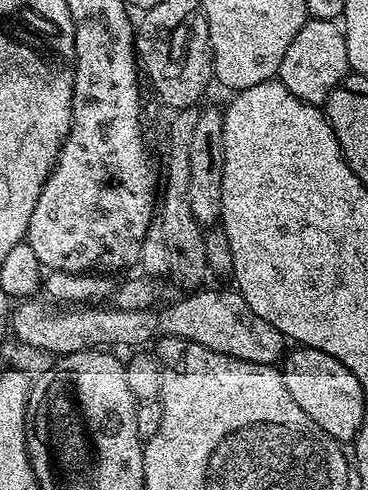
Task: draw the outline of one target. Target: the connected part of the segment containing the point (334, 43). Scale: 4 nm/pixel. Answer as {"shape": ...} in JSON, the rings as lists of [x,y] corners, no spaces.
{"shape":[[[310,17],[300,29],[300,33],[292,37],[292,45],[288,45],[284,61],[280,61],[277,78],[298,99],[322,105],[332,93],[332,89],[346,78],[350,70],[343,28],[337,22]]]}

